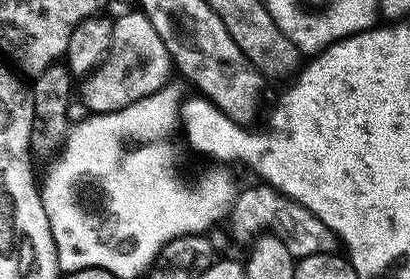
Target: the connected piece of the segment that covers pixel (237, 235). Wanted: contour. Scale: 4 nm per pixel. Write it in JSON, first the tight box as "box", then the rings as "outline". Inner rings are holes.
{"box":[227,183,339,259],"outline":[[[256,183],[250,189],[242,188],[233,200],[233,206],[227,214],[227,233],[235,242],[253,243],[262,235],[276,231],[284,241],[287,251],[295,259],[315,255],[316,253],[332,253],[338,248],[339,242],[327,226],[313,213],[303,206],[282,196],[277,190],[264,183]]]}

